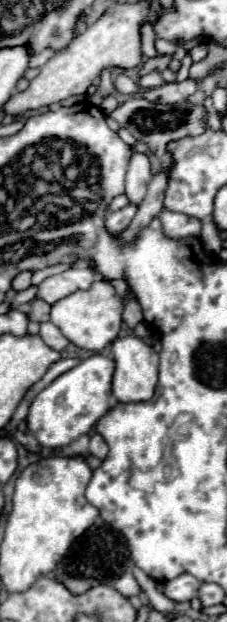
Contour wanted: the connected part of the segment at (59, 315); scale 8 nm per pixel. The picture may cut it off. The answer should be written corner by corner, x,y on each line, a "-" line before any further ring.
96,278
88,290
78,290
52,306
50,320
60,328
60,332
82,350
102,350
106,344
118,338
122,328
122,296
118,296
116,288

